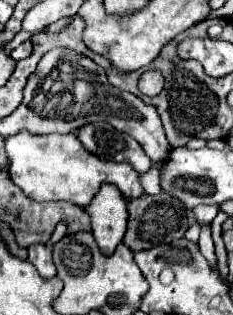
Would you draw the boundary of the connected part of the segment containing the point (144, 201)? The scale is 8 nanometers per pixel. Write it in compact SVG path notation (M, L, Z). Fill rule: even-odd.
M168 193L136 197L136 199L130 201L128 211L130 211L128 231L126 231L122 243L126 247L130 247L132 251L142 251L142 249L150 249L154 245L162 245L162 243L176 241L188 229L188 211L184 209L184 205L178 199L170 197Z

